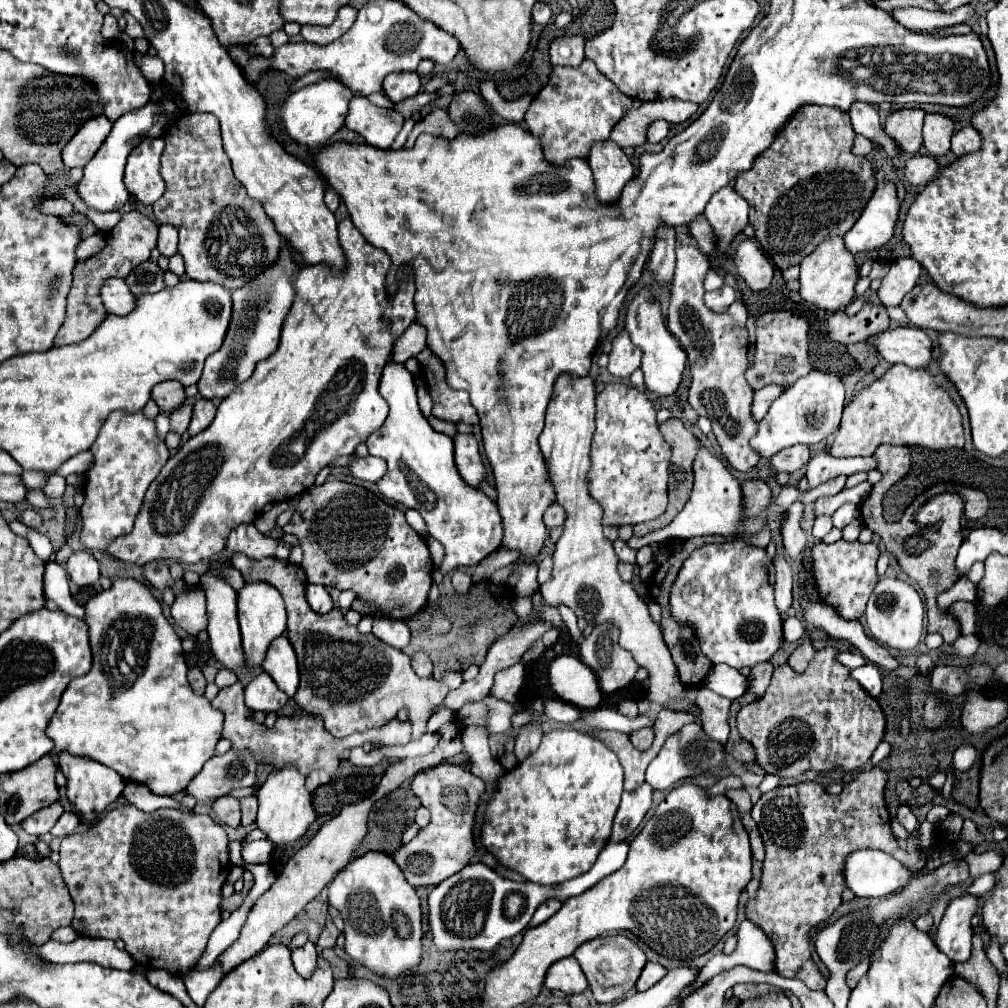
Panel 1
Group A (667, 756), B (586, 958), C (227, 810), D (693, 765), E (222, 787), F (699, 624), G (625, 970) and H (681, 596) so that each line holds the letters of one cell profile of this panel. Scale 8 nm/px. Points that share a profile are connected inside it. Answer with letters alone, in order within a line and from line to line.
A D
B G
C
E
F H

